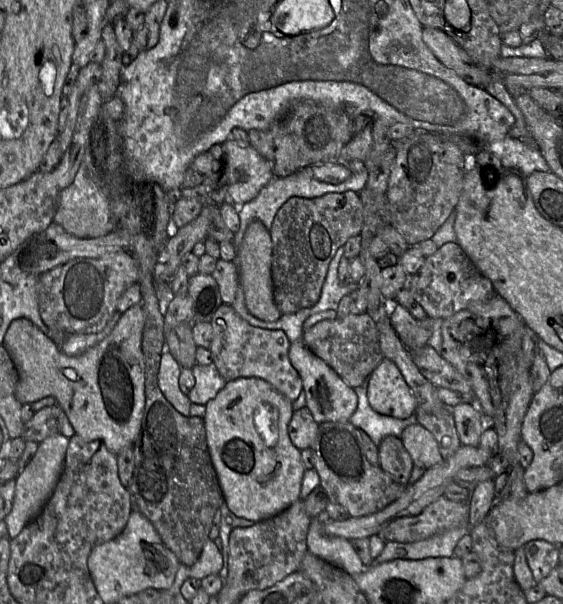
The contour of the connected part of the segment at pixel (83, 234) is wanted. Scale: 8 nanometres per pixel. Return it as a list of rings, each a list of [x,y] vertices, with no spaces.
[[[80,164],[74,181],[60,193],[52,223],[59,224],[67,233],[83,239],[102,237],[117,229],[107,188],[90,178],[84,165]]]

